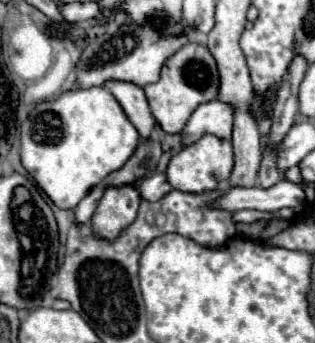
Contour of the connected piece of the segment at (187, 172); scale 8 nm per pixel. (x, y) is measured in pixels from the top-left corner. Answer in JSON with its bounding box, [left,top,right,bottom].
[166,134,234,194]

